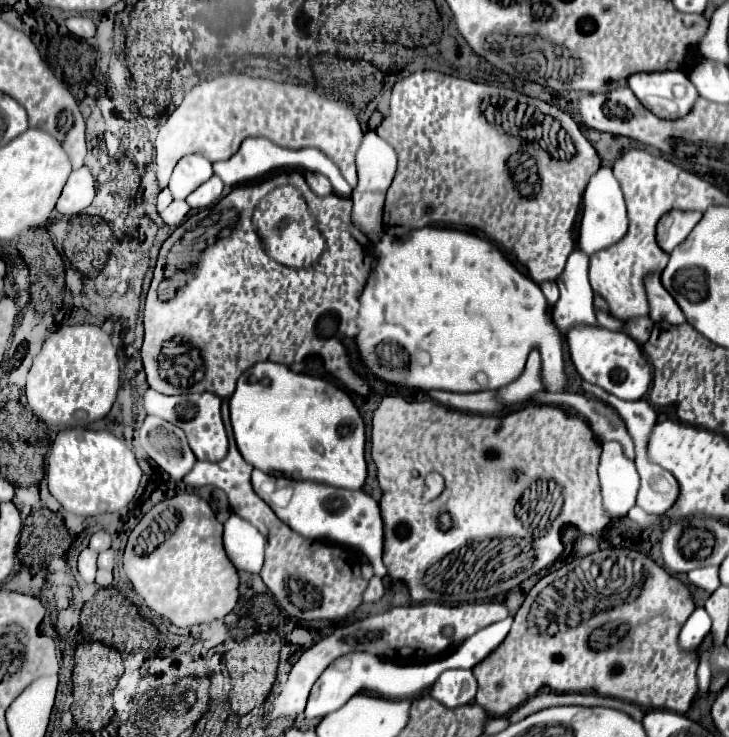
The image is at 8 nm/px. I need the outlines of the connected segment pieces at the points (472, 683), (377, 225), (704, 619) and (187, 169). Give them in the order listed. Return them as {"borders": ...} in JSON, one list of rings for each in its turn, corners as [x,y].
{"borders":[[[[447,669],[431,687],[431,697],[447,707],[459,707],[473,703],[477,693],[477,681],[471,669]]],[[[367,131],[363,137],[363,143],[357,151],[357,173],[359,173],[359,183],[353,189],[351,201],[353,201],[353,215],[351,221],[357,229],[363,229],[369,237],[371,243],[379,243],[383,237],[383,223],[381,223],[381,213],[383,213],[383,201],[385,193],[393,181],[397,169],[397,155],[393,153],[393,147],[383,141],[375,131]]],[[[703,607],[695,609],[695,613],[689,617],[685,627],[679,634],[679,646],[684,651],[693,651],[701,645],[701,641],[709,635],[711,629],[711,617]]],[[[185,155],[169,181],[169,189],[175,199],[185,199],[191,191],[195,191],[201,183],[213,177],[211,161],[201,155]]]]}

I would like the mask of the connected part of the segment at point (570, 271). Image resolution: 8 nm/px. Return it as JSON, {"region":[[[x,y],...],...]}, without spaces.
{"region":[[[575,249],[565,265],[563,275],[557,279],[559,299],[553,305],[553,319],[563,335],[577,325],[597,325],[593,303],[593,291],[587,285],[587,263],[581,249]]]}

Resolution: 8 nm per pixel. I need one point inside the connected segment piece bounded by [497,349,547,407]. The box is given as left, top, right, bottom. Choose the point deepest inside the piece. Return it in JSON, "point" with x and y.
{"point":[530,383]}

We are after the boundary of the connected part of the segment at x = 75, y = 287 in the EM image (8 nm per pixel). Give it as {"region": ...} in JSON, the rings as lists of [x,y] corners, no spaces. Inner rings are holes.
{"region":[[[73,268],[66,269],[65,276],[65,288],[66,292],[70,295],[74,295],[77,292],[80,292],[83,289],[83,281],[81,281],[81,275],[75,271]]]}

